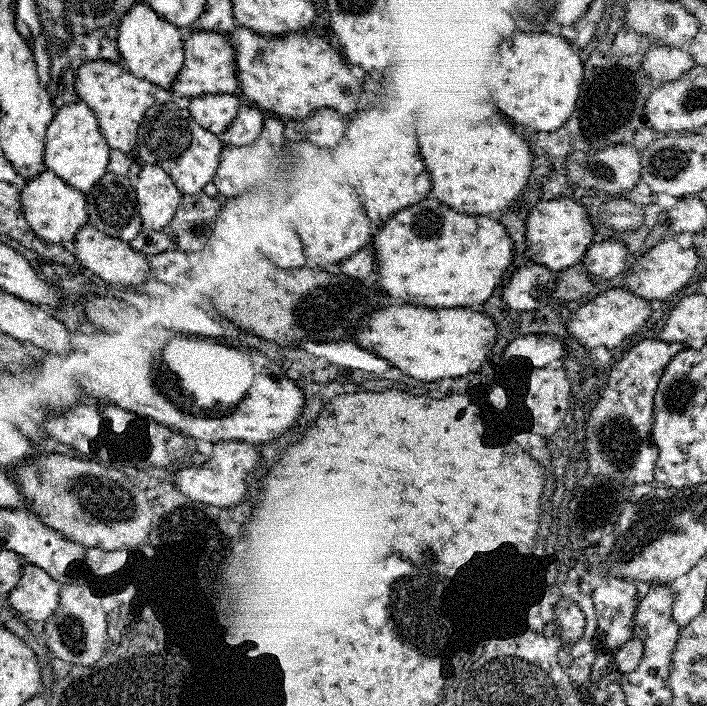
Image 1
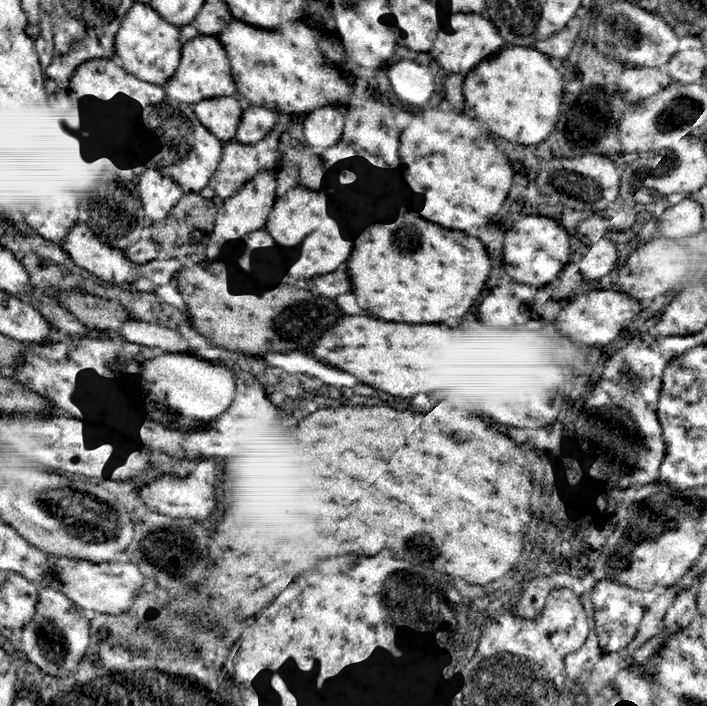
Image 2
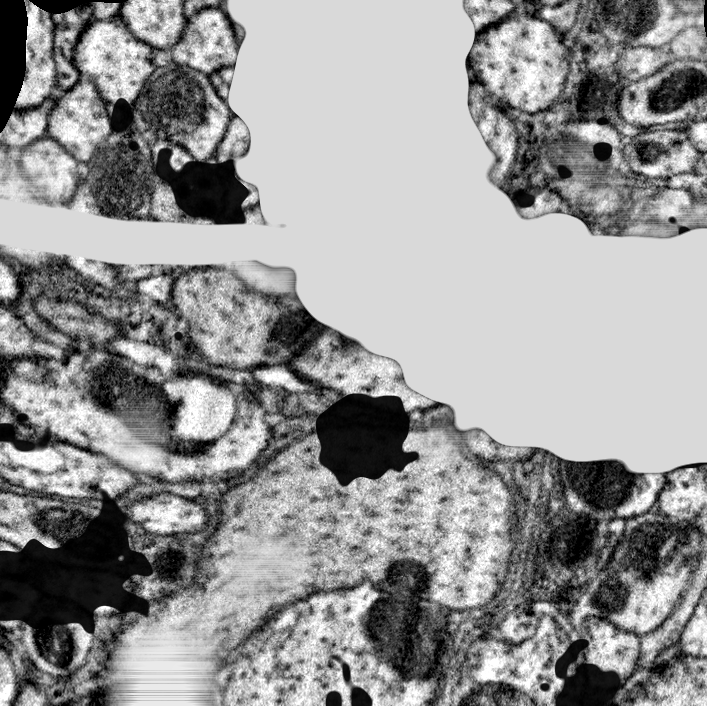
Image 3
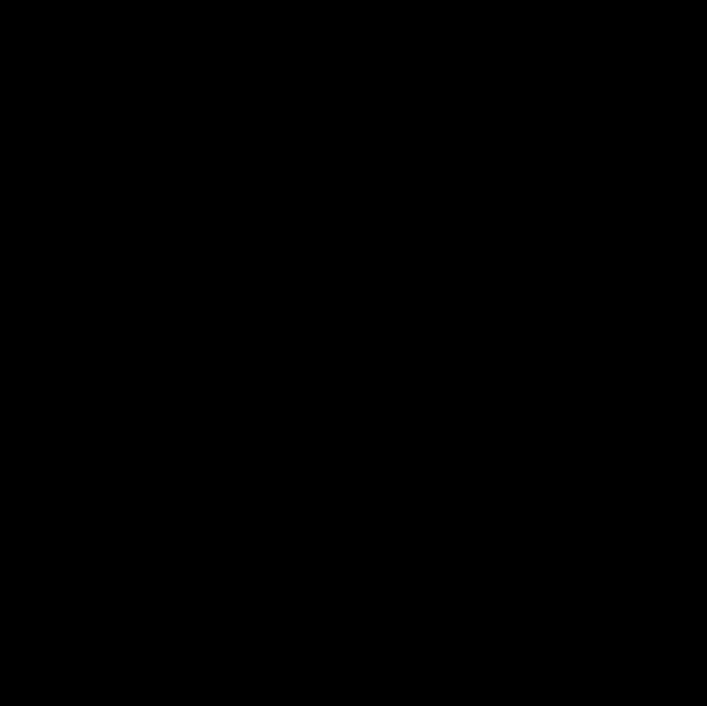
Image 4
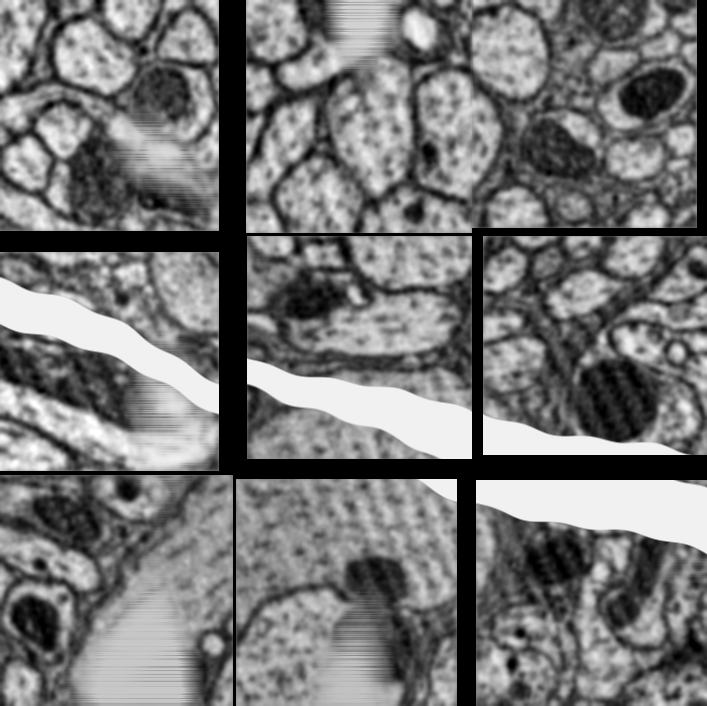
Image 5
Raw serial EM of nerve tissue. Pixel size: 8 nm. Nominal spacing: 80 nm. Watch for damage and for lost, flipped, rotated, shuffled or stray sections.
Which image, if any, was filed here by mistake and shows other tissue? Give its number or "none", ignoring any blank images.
none

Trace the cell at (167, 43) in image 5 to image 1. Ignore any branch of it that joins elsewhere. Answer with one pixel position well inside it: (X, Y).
(210, 69)

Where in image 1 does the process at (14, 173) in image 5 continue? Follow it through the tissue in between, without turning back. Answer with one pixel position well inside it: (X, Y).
(55, 211)

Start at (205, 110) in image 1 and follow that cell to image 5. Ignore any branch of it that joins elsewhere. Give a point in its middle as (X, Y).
(259, 90)

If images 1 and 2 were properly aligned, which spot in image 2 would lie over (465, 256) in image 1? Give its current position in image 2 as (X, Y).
(449, 273)

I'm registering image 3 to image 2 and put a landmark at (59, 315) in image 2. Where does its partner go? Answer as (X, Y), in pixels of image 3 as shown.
(64, 335)

